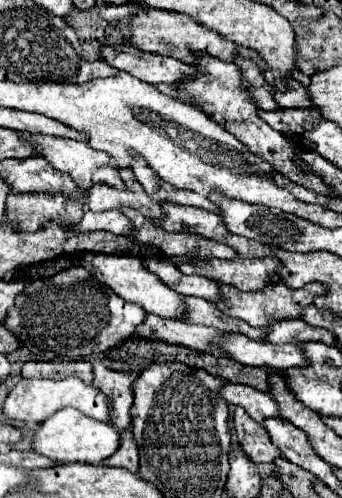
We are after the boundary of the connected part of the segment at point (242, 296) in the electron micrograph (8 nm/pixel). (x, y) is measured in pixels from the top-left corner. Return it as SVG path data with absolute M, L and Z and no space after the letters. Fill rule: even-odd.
M276 283L274 287L266 287L266 291L240 291L238 287L232 285L222 285L222 291L226 291L226 305L214 303L222 311L226 311L230 317L244 319L252 327L268 327L274 321L284 321L284 319L300 319L302 311L314 303L316 295L326 295L326 285L324 283L308 283L300 289L290 289L282 283Z

